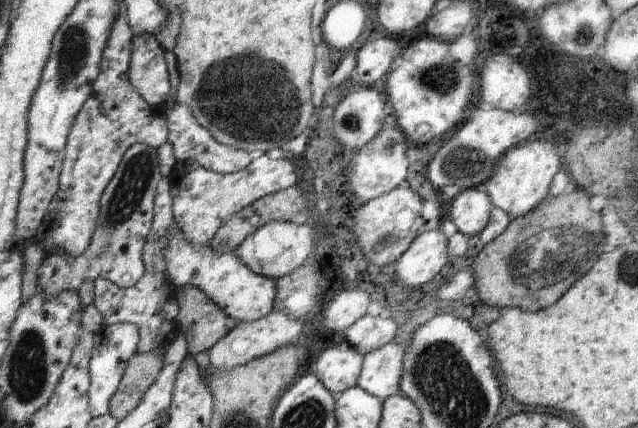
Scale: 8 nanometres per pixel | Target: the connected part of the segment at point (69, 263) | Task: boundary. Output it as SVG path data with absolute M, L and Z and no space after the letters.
M144 143L132 145L122 157L119 167L116 169L112 180L102 193L99 209L100 214L96 223L96 228L92 233L92 238L88 248L80 256L70 256L68 253L50 253L44 257L41 266L37 270L37 286L41 289L44 299L55 299L61 292L74 291L75 293L86 280L106 279L122 288L134 286L145 273L143 263L143 246L153 223L154 199L156 189L162 178L159 162L158 150Z

